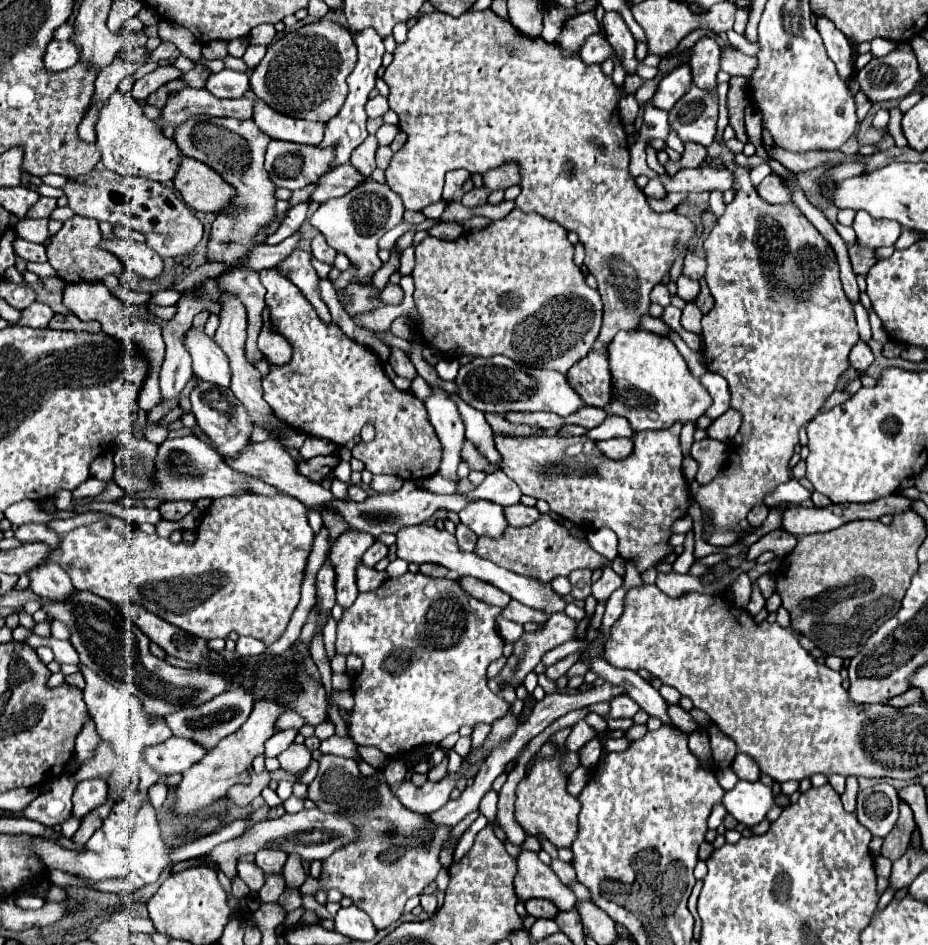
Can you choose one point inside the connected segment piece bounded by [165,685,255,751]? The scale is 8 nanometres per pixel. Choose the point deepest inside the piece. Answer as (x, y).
(209, 723)

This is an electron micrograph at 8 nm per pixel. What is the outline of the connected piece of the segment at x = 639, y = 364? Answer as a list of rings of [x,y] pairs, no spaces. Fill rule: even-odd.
[[[619,331],[613,339],[613,343],[607,349],[609,353],[609,365],[613,375],[613,401],[609,403],[611,415],[625,417],[635,431],[647,431],[647,429],[667,429],[673,423],[697,423],[701,415],[711,407],[711,397],[707,389],[701,387],[701,381],[691,375],[683,355],[677,351],[673,341],[669,337],[661,337],[649,331]]]

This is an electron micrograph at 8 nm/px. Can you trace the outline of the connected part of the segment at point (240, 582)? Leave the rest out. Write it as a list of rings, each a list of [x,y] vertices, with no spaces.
[[[247,491],[241,495],[221,497],[203,513],[197,533],[199,537],[195,543],[173,545],[157,533],[147,535],[137,525],[131,525],[121,517],[113,517],[67,533],[61,541],[63,559],[59,559],[59,565],[67,571],[79,591],[91,591],[119,605],[155,605],[155,615],[193,637],[225,639],[231,631],[239,631],[239,635],[251,635],[267,647],[275,643],[299,603],[303,571],[315,539],[307,521],[307,507],[289,495],[263,497]]]

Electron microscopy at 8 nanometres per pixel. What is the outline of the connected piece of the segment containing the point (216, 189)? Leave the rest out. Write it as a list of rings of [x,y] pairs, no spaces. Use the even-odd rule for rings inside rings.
[[[191,157],[181,159],[181,167],[173,183],[183,201],[195,211],[221,213],[235,199],[235,189],[225,183],[225,179],[217,175],[217,171]]]

